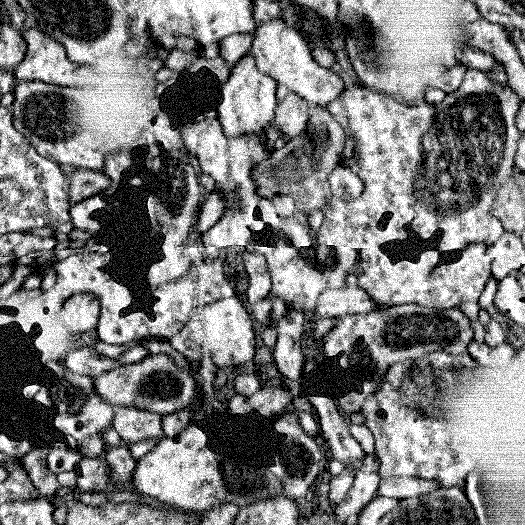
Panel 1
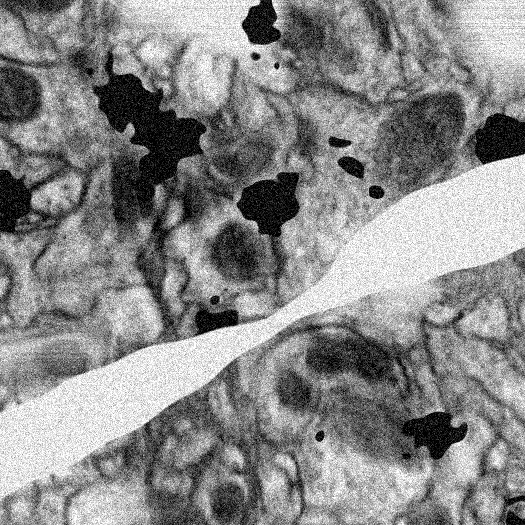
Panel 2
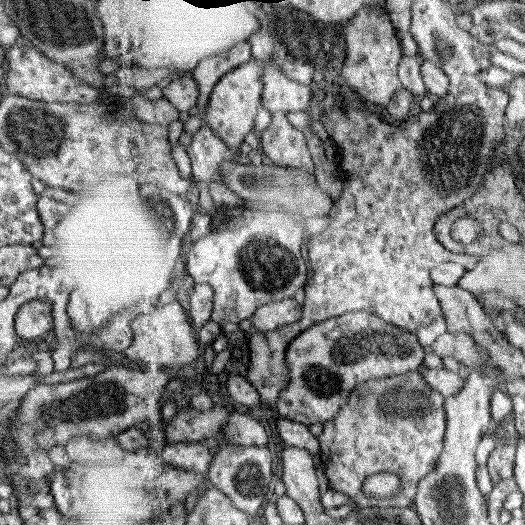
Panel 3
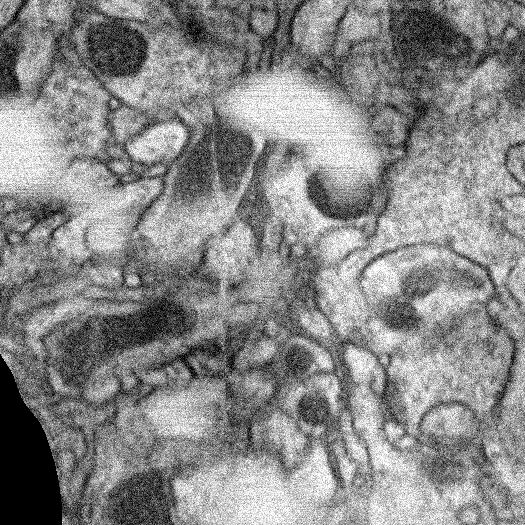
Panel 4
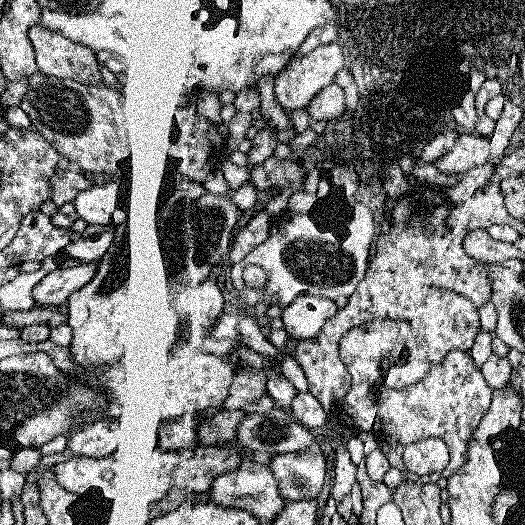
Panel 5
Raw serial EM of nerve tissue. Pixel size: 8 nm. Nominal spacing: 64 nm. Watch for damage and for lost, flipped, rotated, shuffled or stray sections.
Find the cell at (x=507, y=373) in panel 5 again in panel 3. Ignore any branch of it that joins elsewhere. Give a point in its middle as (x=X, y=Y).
(x=448, y=382)

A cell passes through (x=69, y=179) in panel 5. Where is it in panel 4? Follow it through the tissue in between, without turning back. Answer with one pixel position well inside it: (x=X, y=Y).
(x=127, y=123)

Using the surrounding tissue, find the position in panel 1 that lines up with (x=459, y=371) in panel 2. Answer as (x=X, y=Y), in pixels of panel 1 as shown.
(x=523, y=320)

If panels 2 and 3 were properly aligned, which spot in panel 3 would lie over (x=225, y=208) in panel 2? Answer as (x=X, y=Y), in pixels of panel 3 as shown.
(x=250, y=222)

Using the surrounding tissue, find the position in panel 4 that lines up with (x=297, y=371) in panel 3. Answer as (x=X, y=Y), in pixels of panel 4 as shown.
(x=367, y=298)

